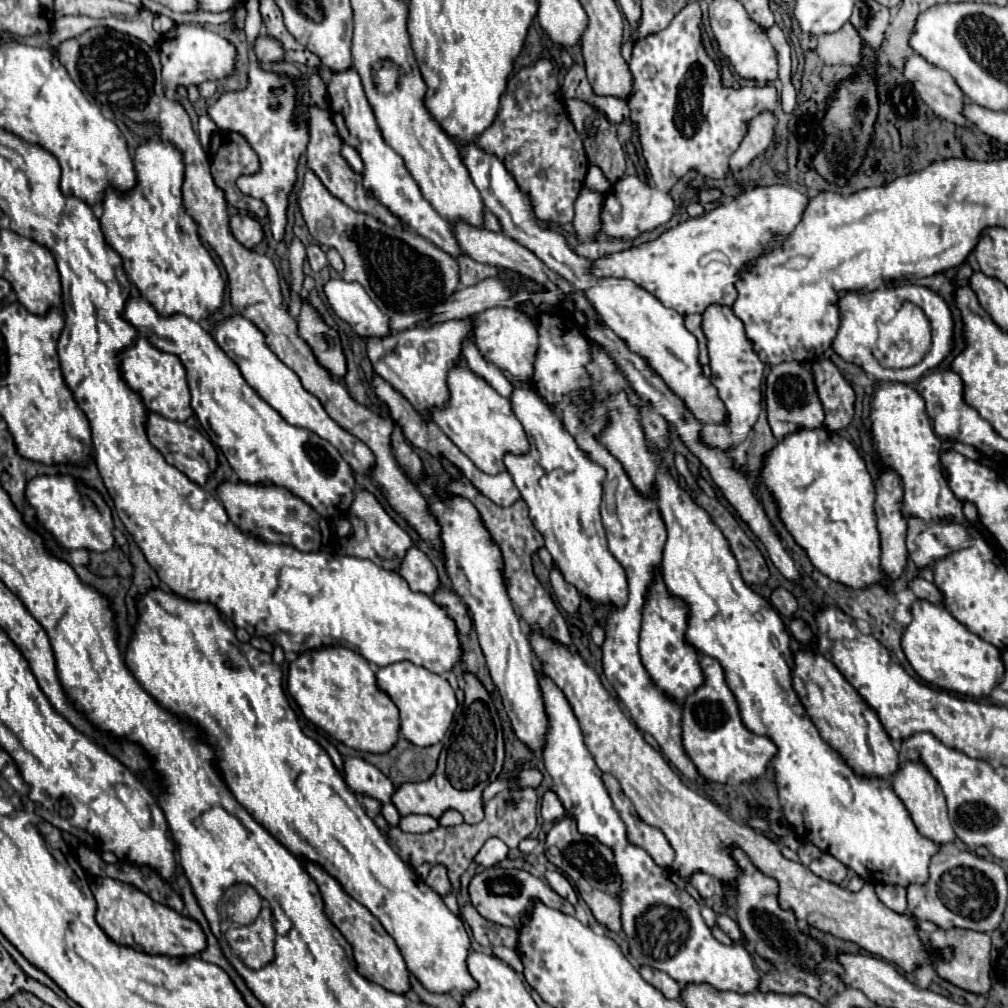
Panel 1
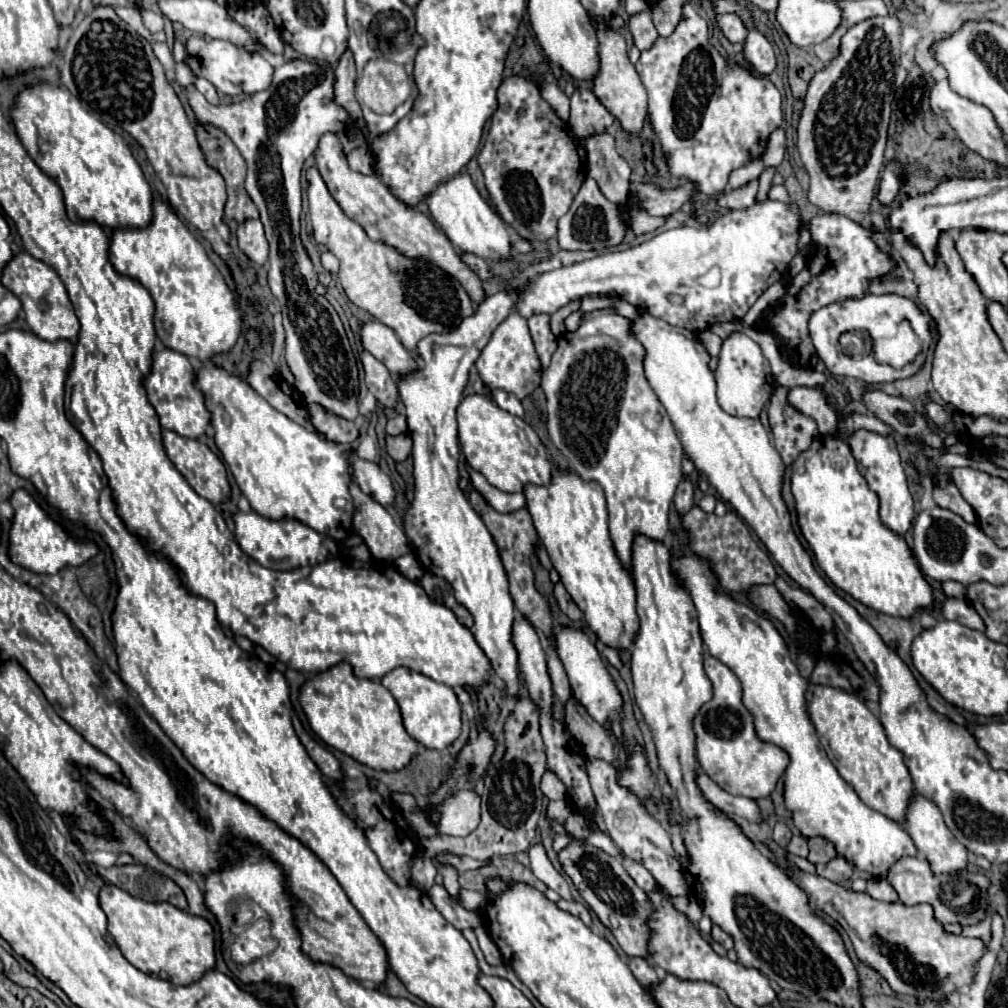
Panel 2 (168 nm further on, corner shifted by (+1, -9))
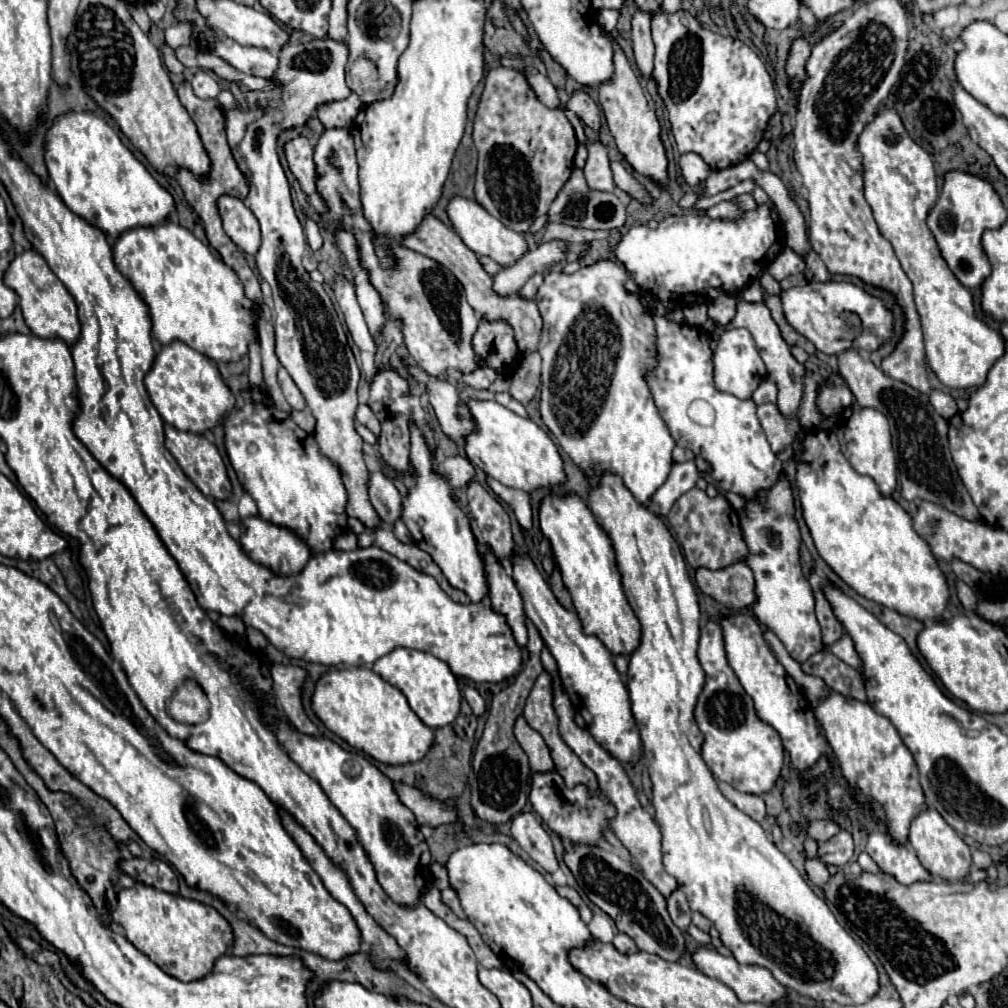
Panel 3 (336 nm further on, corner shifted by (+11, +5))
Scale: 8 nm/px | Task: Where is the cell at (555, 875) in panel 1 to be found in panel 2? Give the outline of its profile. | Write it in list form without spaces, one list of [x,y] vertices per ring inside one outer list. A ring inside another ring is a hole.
[[[536,844],[536,846],[530,848],[530,864],[532,864],[534,876],[536,876],[540,882],[544,882],[548,888],[552,888],[554,892],[558,892],[564,900],[572,900],[568,882],[566,882],[564,876],[550,864],[550,860],[548,860],[546,850],[544,850],[542,844]]]

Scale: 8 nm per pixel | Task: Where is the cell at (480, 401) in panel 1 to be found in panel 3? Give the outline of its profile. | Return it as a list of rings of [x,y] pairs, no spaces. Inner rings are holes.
[[[466,400],[466,404],[476,420],[476,430],[466,438],[466,456],[474,466],[484,470],[486,476],[524,492],[552,488],[566,482],[564,464],[556,444],[530,418],[520,418],[494,400]]]

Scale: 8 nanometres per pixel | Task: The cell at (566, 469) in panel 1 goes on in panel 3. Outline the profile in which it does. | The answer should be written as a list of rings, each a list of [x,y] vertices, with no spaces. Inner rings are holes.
[[[574,494],[566,498],[546,496],[540,508],[540,528],[552,544],[552,552],[558,560],[564,586],[574,600],[582,630],[600,638],[614,656],[630,656],[640,644],[640,622],[626,596],[622,596],[622,582],[612,542],[596,522],[588,504]]]

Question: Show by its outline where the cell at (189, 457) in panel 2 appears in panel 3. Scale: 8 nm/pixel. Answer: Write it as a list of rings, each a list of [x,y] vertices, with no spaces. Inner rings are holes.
[[[166,424],[164,430],[166,430],[166,448],[176,458],[176,462],[180,464],[184,474],[194,482],[194,486],[204,496],[212,496],[216,500],[228,500],[232,496],[232,484],[230,484],[230,478],[228,478],[228,472],[226,472],[226,466],[224,466],[224,460],[222,460],[218,448],[200,434],[180,432],[170,424]]]

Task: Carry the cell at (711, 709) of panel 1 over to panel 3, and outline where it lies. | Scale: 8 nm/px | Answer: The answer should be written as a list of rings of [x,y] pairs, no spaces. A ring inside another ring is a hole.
[[[710,618],[700,634],[698,660],[706,672],[706,684],[698,698],[696,722],[704,734],[702,758],[716,780],[728,782],[738,792],[762,796],[770,792],[784,766],[784,748],[778,732],[762,722],[754,710],[752,698],[744,692],[724,654],[724,636],[720,618]]]

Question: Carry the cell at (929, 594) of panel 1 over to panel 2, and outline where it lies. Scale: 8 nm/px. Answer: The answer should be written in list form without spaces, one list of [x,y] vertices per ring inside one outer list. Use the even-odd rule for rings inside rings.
[[[946,598],[942,602],[942,616],[946,620],[956,620],[968,628],[974,628],[980,632],[984,630],[982,618],[976,614],[976,610],[972,610],[970,602],[964,598]]]

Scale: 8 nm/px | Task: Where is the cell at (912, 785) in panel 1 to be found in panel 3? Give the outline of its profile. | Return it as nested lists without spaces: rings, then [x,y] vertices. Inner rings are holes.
[[[928,808],[926,812],[920,812],[918,818],[912,822],[910,846],[916,850],[922,866],[934,876],[940,876],[946,880],[964,880],[970,874],[970,868],[972,868],[970,848],[966,846],[962,836],[954,828],[950,828],[944,822],[944,818],[938,816],[938,812],[934,812],[932,808]]]

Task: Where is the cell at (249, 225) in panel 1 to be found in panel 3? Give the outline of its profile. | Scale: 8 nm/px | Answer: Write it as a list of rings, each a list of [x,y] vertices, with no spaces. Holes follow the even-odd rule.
[[[222,196],[218,200],[224,232],[246,254],[256,254],[260,248],[260,226],[250,208],[240,198]]]

